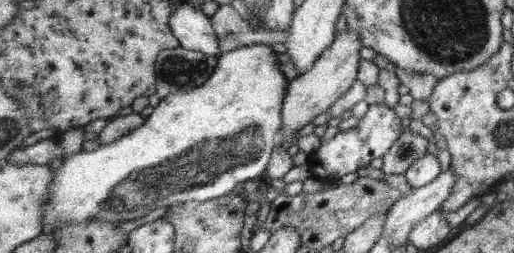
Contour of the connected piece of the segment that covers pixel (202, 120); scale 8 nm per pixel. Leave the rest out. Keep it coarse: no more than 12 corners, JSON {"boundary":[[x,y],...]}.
{"boundary":[[218,56],[198,88],[55,171],[48,231],[263,180],[288,81]]}

